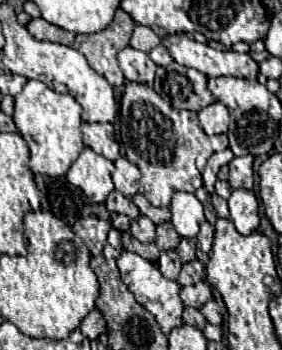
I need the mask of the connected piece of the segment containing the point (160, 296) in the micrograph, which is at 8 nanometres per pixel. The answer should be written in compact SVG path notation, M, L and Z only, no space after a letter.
M122 252L122 256L118 258L118 268L120 268L124 284L130 288L130 292L136 298L136 302L142 304L158 320L158 324L160 324L164 334L170 334L172 328L182 326L184 304L180 300L180 286L178 286L178 282L164 278L160 274L160 270L152 262L144 260L142 256L132 254L132 252Z

